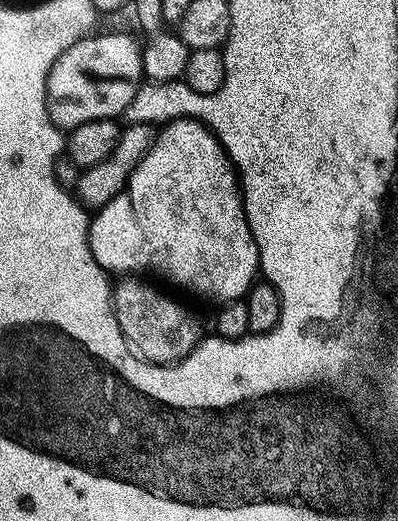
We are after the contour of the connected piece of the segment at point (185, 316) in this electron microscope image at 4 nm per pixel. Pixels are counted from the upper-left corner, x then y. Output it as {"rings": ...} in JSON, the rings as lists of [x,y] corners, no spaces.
{"rings":[[[123,277],[114,284],[113,306],[117,325],[132,351],[149,363],[178,363],[199,344],[199,319],[183,303],[142,283],[139,277]]]}

